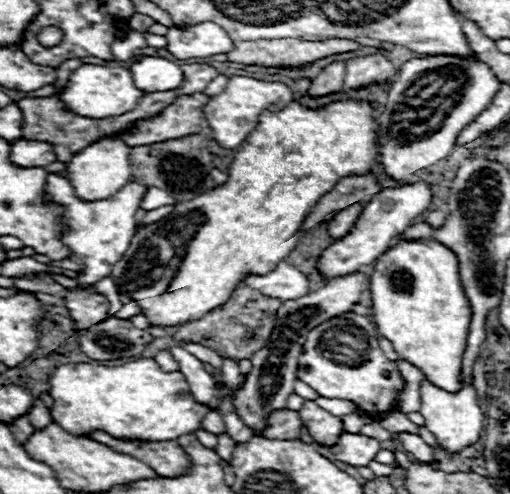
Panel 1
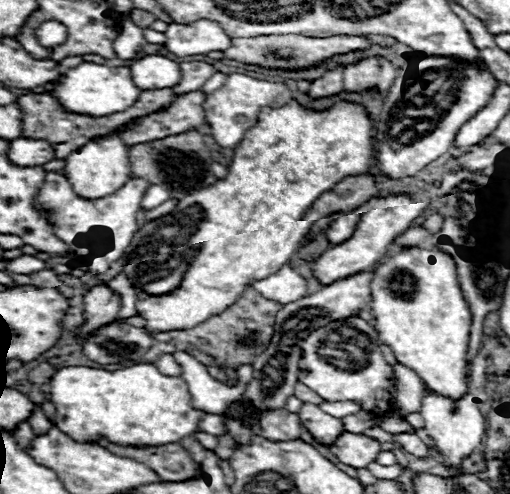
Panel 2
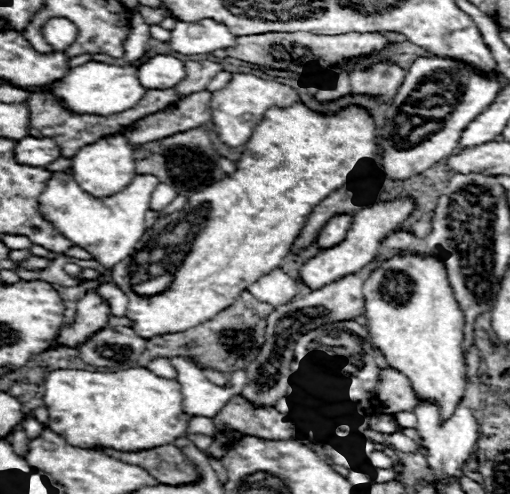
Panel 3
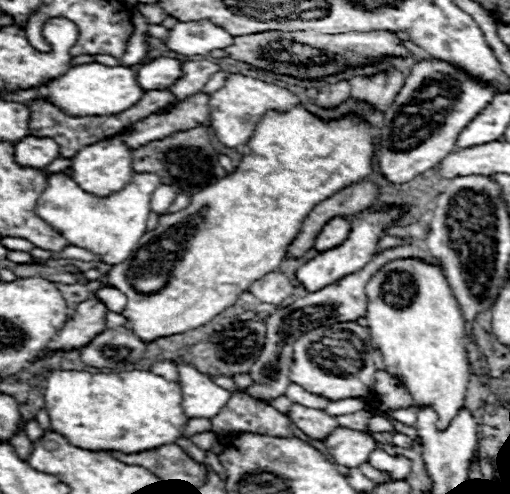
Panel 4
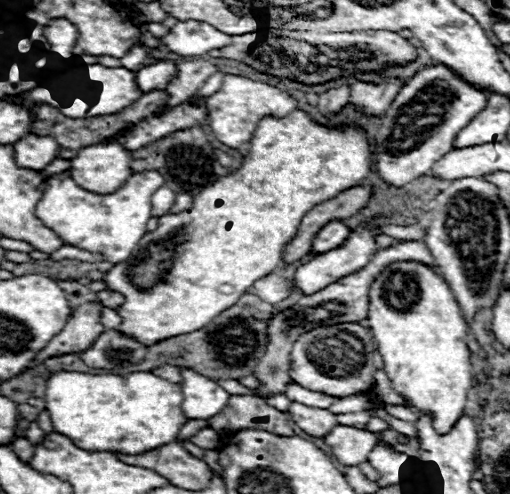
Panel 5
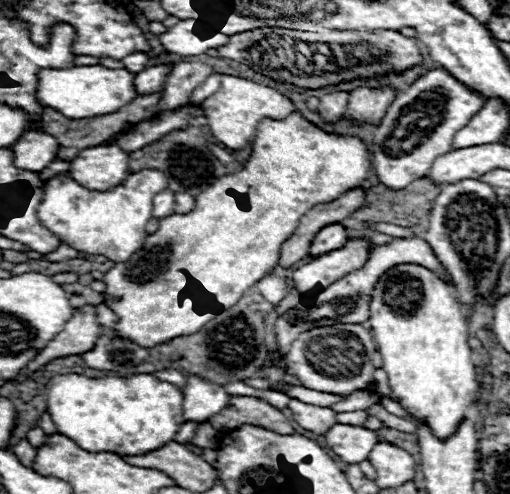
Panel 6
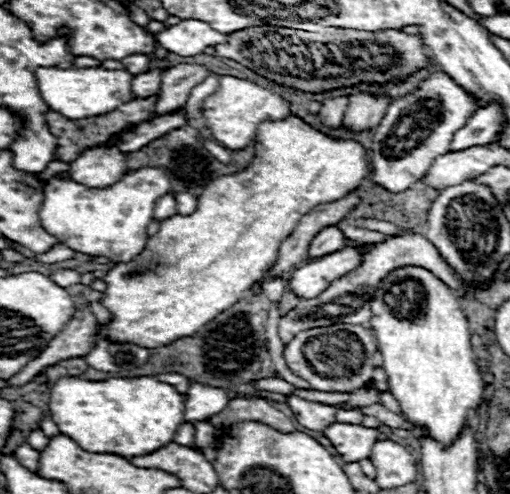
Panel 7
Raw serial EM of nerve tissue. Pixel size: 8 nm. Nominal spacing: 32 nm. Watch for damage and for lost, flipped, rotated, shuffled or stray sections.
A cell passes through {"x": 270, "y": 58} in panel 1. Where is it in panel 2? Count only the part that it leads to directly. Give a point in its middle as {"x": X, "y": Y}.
{"x": 271, "y": 51}

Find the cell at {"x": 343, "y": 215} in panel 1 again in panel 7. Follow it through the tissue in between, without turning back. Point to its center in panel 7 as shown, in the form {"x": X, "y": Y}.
{"x": 328, "y": 240}

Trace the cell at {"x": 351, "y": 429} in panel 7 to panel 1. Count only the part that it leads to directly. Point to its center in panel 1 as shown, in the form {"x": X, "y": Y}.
{"x": 353, "y": 448}

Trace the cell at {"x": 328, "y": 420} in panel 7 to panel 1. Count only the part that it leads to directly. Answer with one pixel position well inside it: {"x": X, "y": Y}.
{"x": 324, "y": 427}

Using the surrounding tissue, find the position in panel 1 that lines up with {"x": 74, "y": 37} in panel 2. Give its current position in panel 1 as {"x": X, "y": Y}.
{"x": 74, "y": 40}

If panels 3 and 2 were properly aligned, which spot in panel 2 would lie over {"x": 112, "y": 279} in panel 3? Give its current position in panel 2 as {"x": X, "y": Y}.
{"x": 120, "y": 277}

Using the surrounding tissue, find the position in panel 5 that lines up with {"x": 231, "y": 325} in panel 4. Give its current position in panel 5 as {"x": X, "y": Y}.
{"x": 231, "y": 325}

